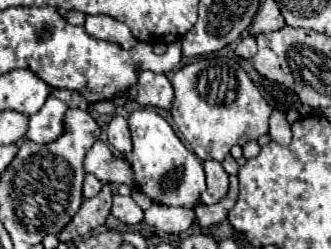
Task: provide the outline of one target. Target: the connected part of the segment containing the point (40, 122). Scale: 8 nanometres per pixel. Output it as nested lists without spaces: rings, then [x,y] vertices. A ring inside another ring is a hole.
[[[48,97],[44,107],[28,117],[28,131],[24,137],[38,145],[56,141],[66,131],[64,113],[66,105],[54,97]]]

